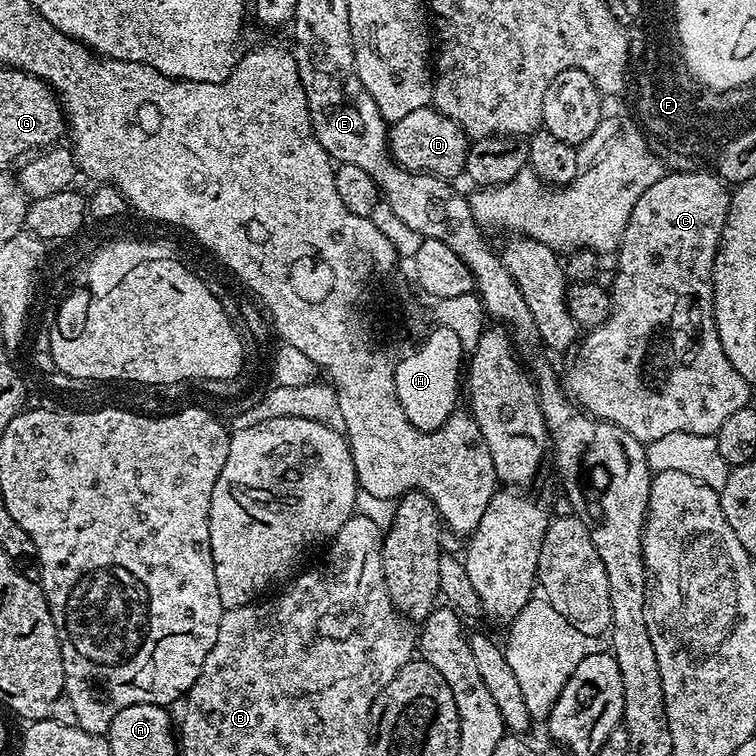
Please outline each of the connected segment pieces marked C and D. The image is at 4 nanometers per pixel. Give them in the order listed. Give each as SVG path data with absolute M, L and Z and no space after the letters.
M699 170L692 173L669 171L662 178L658 178L658 182L654 182L654 186L650 186L646 190L646 194L642 194L642 198L638 198L638 202L634 202L634 210L630 210L630 222L622 234L622 242L618 249L618 255L615 257L615 259L617 258L616 277L613 278L612 284L610 283L612 294L610 314L606 318L606 322L602 322L602 326L591 329L585 335L588 337L585 340L583 337L579 341L578 347L575 349L575 352L577 351L576 357L569 362L568 373L563 373L562 380L566 385L566 391L579 407L583 408L588 415L596 417L597 420L609 420L614 426L626 430L626 434L638 438L640 443L645 446L651 446L658 438L666 438L666 434L674 434L675 432L715 436L722 426L722 422L726 422L726 418L730 418L730 414L734 414L734 410L749 407L750 385L746 378L742 378L742 374L738 374L738 370L734 370L730 358L726 358L726 350L722 350L722 338L718 334L716 311L712 301L712 267L716 261L716 251L720 245L720 235L724 229L731 201L732 192L729 185L721 180L715 171Z
M435 106L413 110L406 118L395 121L388 131L388 151L392 159L411 172L427 172L430 176L456 178L452 176L461 175L469 143L469 137L461 128Z

